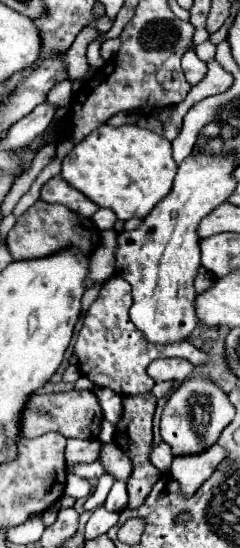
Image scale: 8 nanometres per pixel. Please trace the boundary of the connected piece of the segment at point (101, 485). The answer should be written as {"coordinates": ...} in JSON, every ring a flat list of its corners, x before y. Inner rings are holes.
{"coordinates":[[103,474,98,479,95,492,93,492,85,502,84,511,92,511,100,506,100,504,103,504,115,481,116,479,113,476]]}

